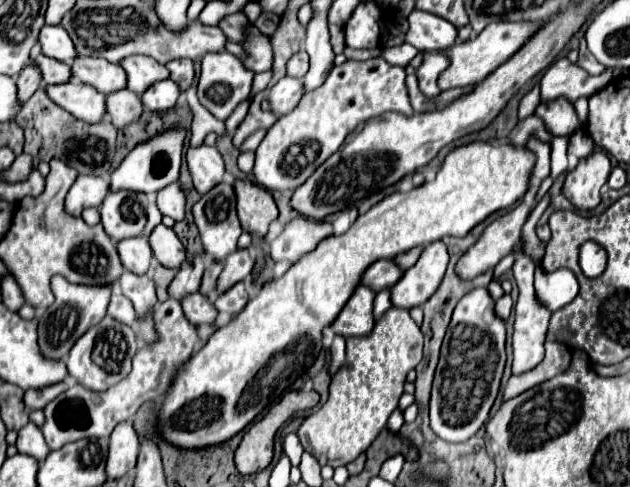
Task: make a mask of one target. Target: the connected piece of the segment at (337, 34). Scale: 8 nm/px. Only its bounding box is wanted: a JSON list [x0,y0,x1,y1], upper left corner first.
[329,24,345,54]

